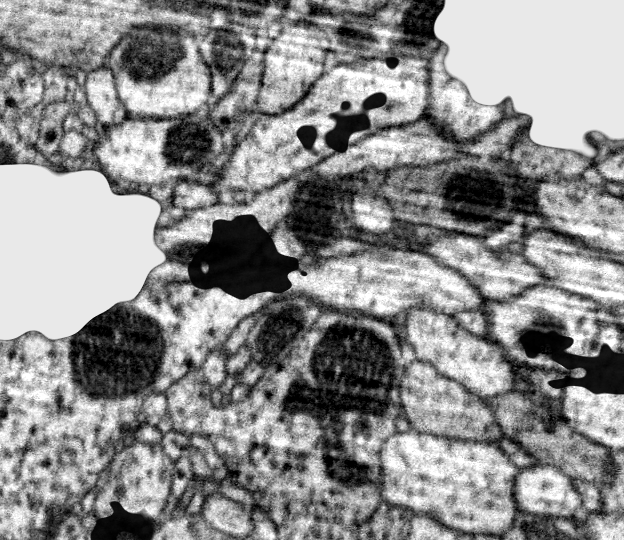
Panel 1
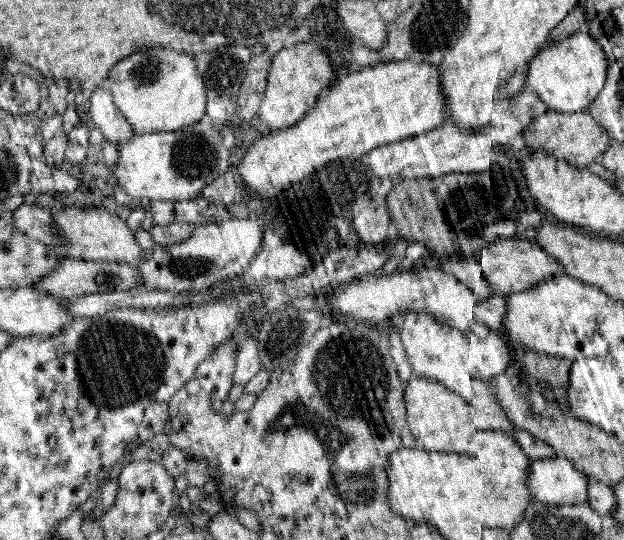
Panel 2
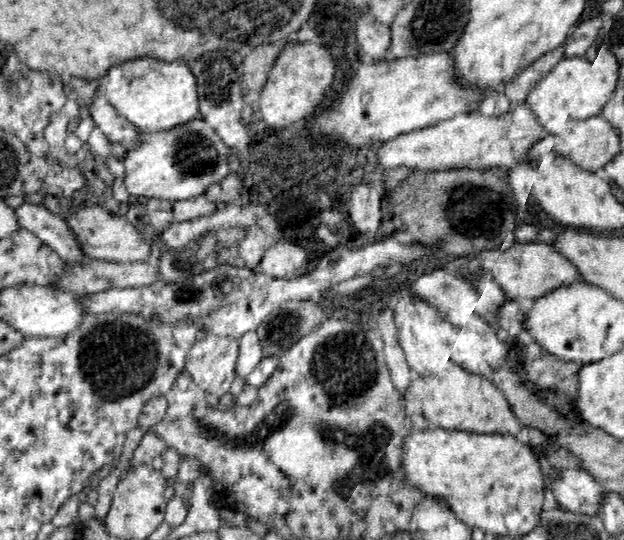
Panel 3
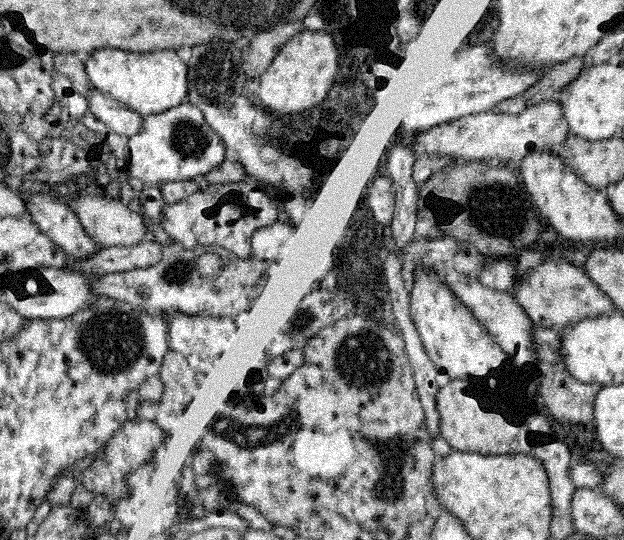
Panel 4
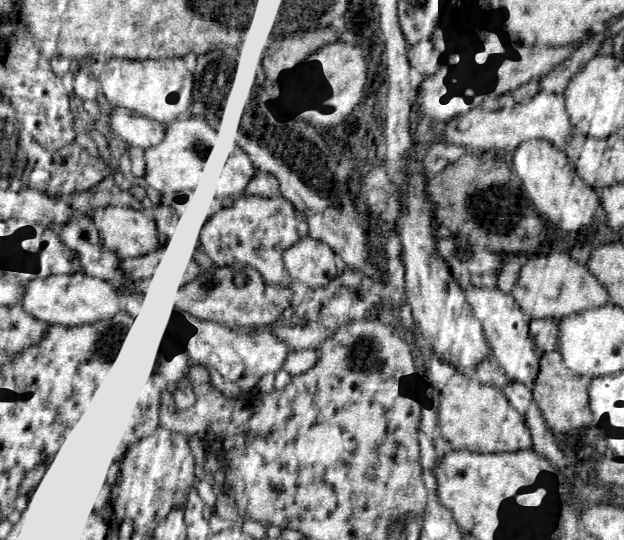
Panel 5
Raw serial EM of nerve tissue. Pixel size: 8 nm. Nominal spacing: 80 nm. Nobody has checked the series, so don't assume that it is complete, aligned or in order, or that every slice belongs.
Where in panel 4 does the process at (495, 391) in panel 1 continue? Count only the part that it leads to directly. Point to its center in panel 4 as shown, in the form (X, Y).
(458, 344)

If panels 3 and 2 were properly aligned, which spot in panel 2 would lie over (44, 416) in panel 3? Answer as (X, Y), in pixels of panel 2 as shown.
(49, 419)

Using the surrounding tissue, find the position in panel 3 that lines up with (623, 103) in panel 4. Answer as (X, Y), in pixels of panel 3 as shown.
(609, 82)

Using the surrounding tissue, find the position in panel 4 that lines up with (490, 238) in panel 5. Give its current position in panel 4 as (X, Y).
(496, 243)

